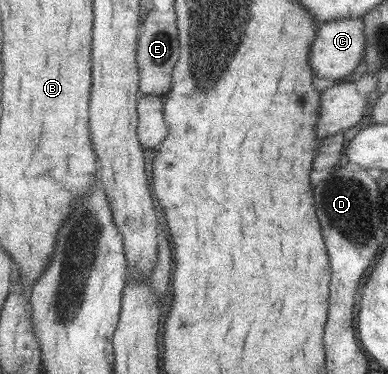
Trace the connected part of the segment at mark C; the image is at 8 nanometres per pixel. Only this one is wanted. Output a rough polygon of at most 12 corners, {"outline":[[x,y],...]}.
{"outline":[[363,20],[319,23],[307,64],[340,81],[361,63]]}

